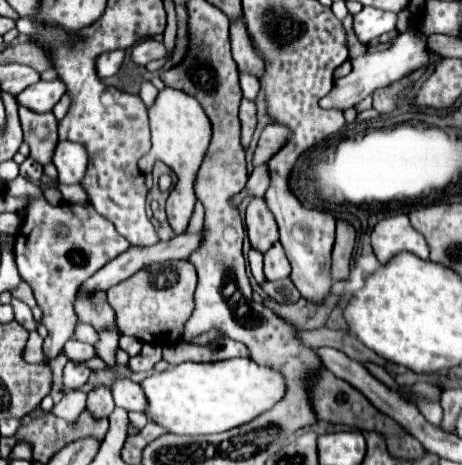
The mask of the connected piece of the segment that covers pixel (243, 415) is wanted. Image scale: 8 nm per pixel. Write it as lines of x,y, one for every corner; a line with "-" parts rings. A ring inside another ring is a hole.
224,359
212,363
180,363
162,373
152,373
140,383
146,395
144,415
174,435
212,435
234,429
284,397
284,377
256,365
252,359

